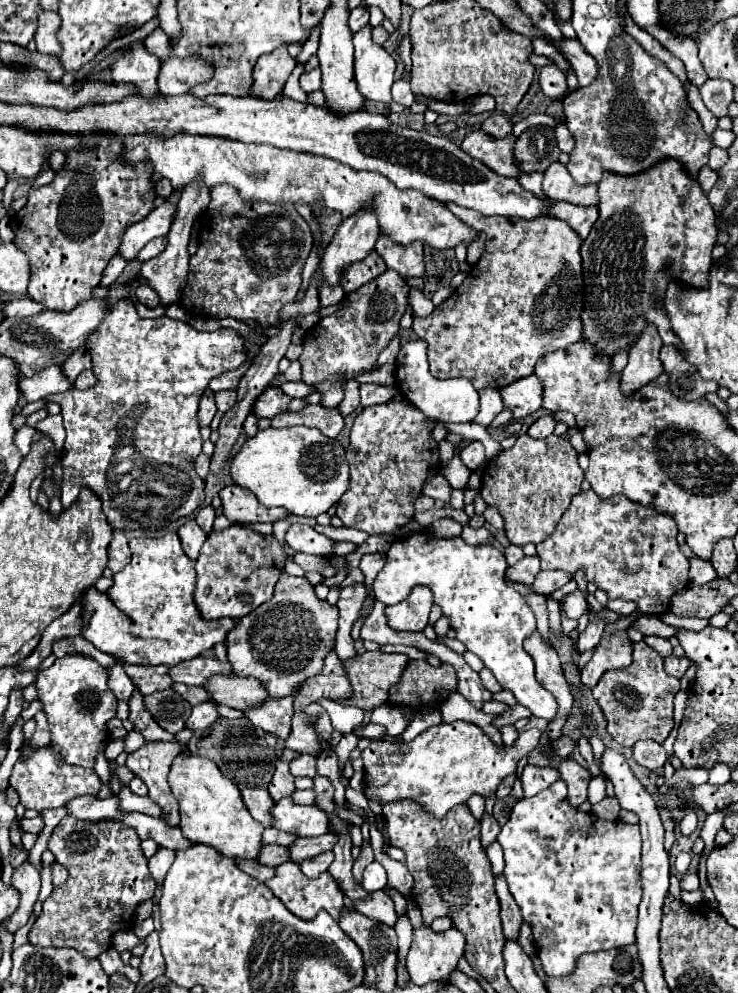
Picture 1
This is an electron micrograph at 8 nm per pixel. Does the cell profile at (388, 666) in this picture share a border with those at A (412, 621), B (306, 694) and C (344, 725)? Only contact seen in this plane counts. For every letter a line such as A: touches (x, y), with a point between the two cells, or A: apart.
A: apart
B: touches (348, 680)
C: touches (353, 705)

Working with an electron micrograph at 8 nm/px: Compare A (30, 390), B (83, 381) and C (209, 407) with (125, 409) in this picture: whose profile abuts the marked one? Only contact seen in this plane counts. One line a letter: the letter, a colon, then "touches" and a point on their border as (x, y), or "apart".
A: touches (60, 392)
B: touches (91, 386)
C: touches (198, 405)

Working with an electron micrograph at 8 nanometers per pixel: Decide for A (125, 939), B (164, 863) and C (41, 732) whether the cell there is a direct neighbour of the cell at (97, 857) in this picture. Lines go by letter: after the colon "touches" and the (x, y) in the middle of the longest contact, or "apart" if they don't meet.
A: touches (117, 931)
B: touches (150, 873)
C: apart

